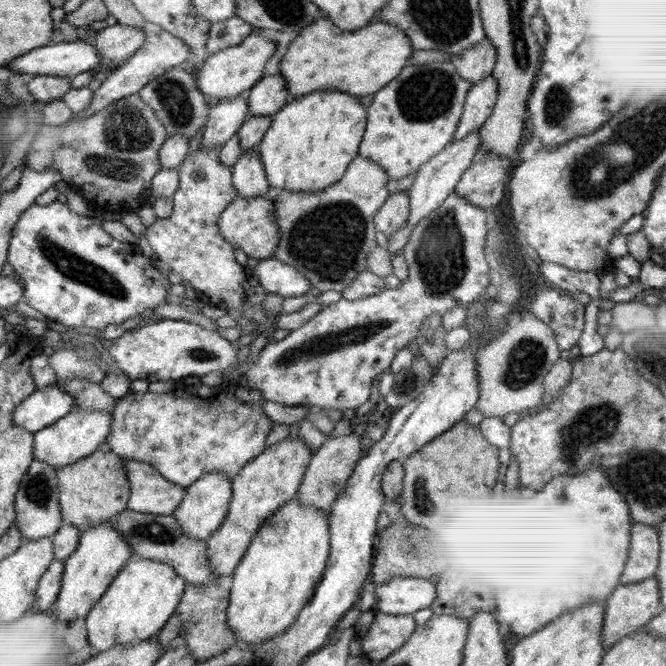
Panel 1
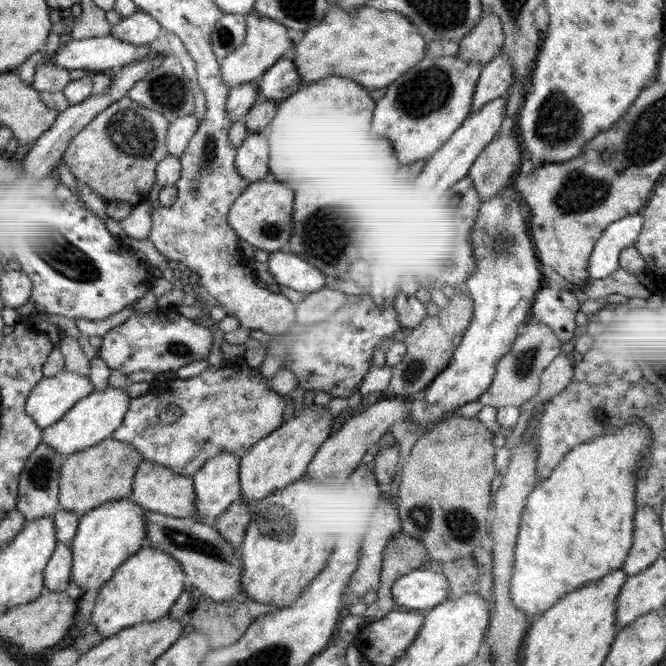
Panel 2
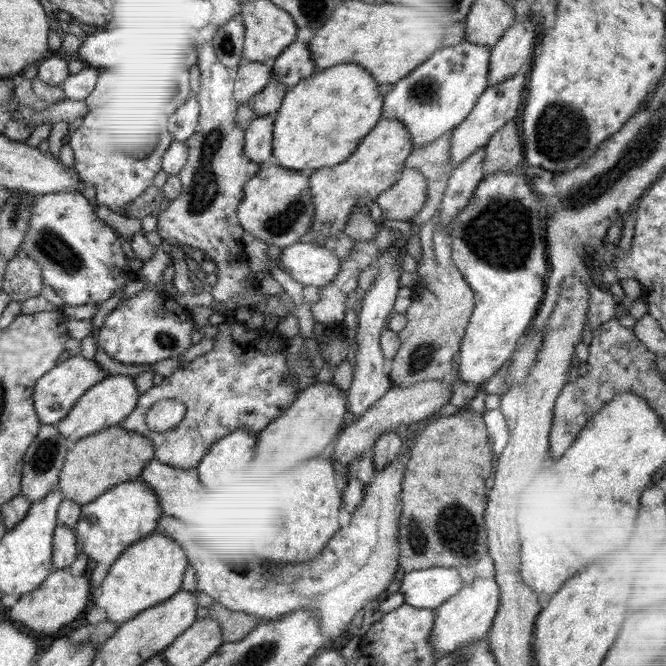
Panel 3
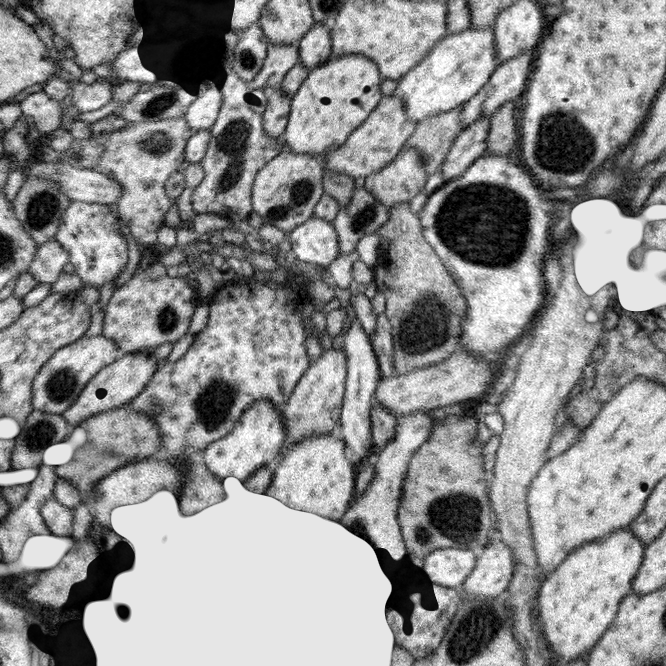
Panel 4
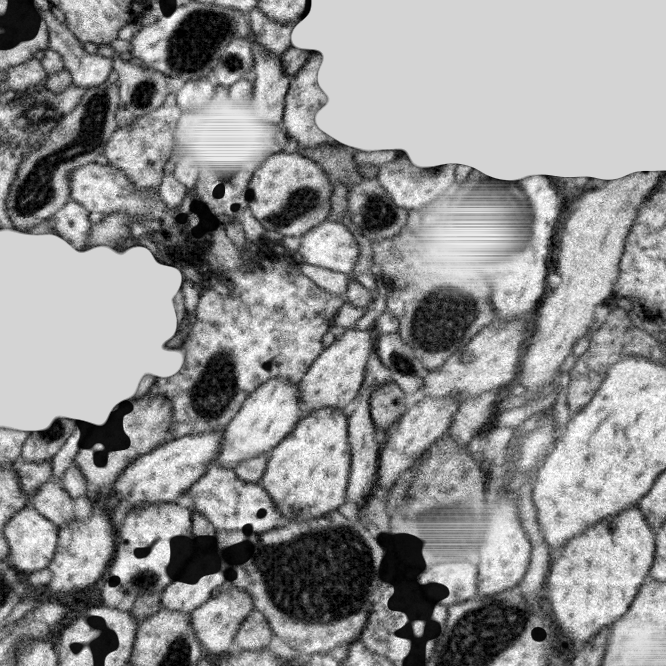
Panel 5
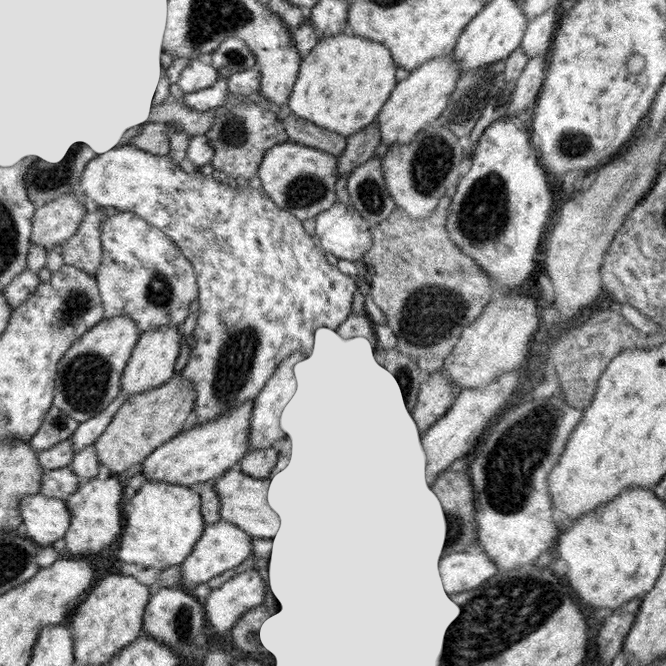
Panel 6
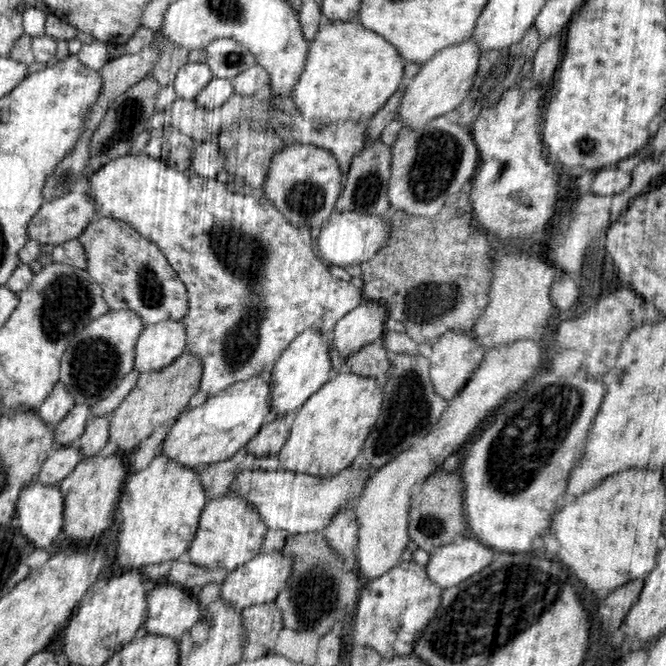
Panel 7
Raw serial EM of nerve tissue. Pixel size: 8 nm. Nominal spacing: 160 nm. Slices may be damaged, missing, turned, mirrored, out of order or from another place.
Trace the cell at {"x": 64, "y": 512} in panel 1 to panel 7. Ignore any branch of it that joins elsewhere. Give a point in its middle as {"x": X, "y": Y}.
{"x": 158, "y": 398}

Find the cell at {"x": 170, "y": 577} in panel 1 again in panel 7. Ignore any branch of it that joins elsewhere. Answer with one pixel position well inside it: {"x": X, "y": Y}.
{"x": 162, "y": 505}

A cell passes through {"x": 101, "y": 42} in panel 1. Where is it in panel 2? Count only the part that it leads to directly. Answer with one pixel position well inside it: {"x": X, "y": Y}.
{"x": 140, "y": 29}

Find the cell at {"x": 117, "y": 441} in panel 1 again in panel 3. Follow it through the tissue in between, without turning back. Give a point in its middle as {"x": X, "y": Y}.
{"x": 245, "y": 383}

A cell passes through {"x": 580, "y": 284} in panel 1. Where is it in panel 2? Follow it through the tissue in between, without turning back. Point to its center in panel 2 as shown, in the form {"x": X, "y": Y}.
{"x": 605, "y": 259}

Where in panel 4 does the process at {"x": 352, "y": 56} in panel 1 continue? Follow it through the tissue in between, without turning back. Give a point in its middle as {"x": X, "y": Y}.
{"x": 396, "y": 35}

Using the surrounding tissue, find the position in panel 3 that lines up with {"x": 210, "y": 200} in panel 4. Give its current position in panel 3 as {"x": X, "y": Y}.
{"x": 196, "y": 207}

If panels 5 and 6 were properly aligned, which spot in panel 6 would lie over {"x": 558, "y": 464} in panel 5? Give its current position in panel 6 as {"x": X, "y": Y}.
{"x": 562, "y": 467}

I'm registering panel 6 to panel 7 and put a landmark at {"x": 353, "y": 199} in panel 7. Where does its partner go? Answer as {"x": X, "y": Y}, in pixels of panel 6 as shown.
{"x": 355, "y": 188}

